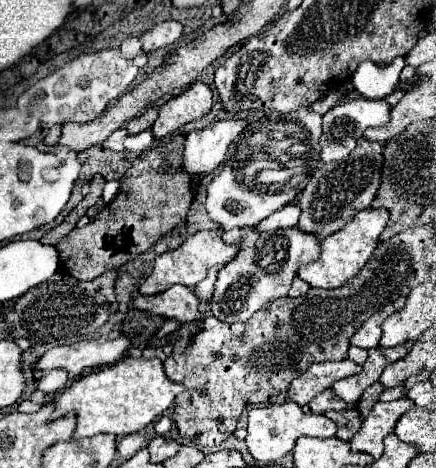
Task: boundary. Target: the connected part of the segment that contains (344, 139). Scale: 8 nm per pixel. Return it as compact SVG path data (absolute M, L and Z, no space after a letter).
M358 98L358 100L348 100L342 104L336 104L332 110L324 114L322 122L322 138L320 138L320 160L322 162L334 162L346 158L354 148L356 140L362 136L362 132L368 126L384 126L390 120L390 106L384 100L368 100L368 98Z

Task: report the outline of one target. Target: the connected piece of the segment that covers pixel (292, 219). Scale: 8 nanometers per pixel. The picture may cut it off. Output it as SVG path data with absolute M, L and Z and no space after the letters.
M288 204L280 210L276 210L274 214L270 214L268 218L264 218L254 230L256 232L274 232L280 228L292 228L298 224L298 216L300 216L300 208L294 204Z

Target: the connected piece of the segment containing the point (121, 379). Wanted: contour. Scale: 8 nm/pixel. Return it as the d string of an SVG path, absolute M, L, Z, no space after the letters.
M126 356L112 366L100 368L88 376L74 380L62 394L54 398L56 410L52 414L52 420L60 418L60 404L64 404L66 410L72 410L78 420L78 426L74 430L74 440L88 438L102 432L114 436L126 436L154 422L164 410L172 406L174 398L180 392L182 386L168 380L168 376L164 374L162 360L158 358L144 360L144 358Z

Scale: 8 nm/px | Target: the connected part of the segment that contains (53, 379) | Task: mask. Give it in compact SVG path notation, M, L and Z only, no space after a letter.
M48 370L44 372L44 376L40 378L37 389L44 394L56 394L60 392L60 388L64 388L68 384L68 376L60 370Z

